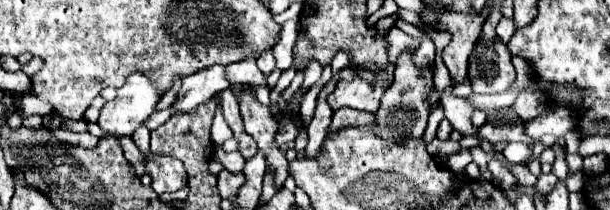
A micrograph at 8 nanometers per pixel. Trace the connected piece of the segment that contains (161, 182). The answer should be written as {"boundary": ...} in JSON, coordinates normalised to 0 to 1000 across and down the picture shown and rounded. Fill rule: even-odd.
{"boundary":[[[249,733],[239,752],[239,819],[249,838],[249,905],[256,924],[292,914],[308,857],[300,776],[279,743]]]}

